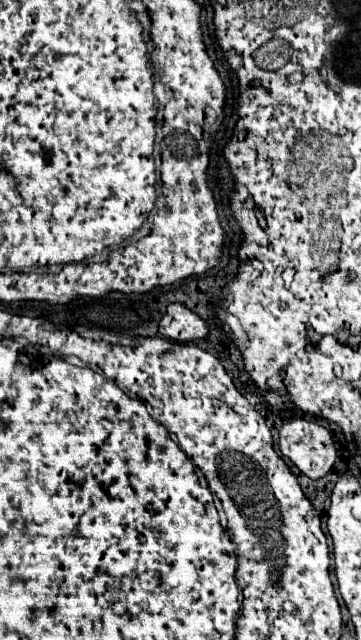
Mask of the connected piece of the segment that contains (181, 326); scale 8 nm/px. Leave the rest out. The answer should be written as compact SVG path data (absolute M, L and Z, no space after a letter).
M172 303L166 309L166 315L162 317L158 331L166 339L174 341L198 341L208 337L208 323L200 319L194 311L180 303Z

